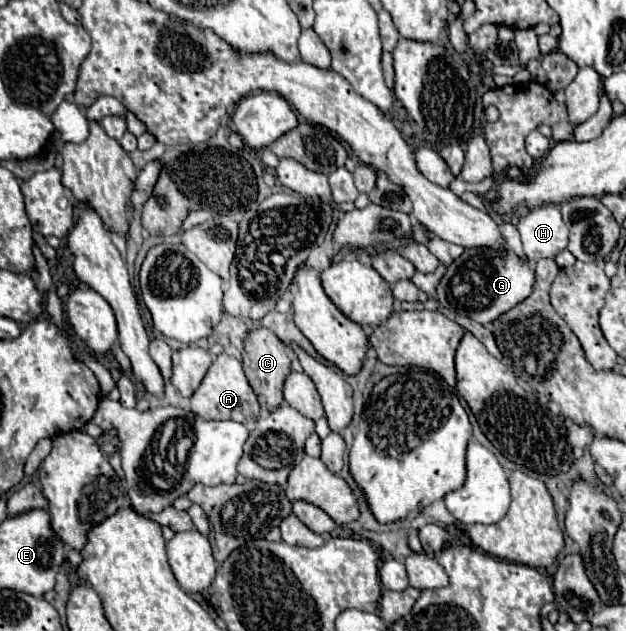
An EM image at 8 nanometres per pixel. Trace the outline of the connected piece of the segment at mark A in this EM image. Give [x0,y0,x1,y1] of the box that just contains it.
[190,354,260,422]

